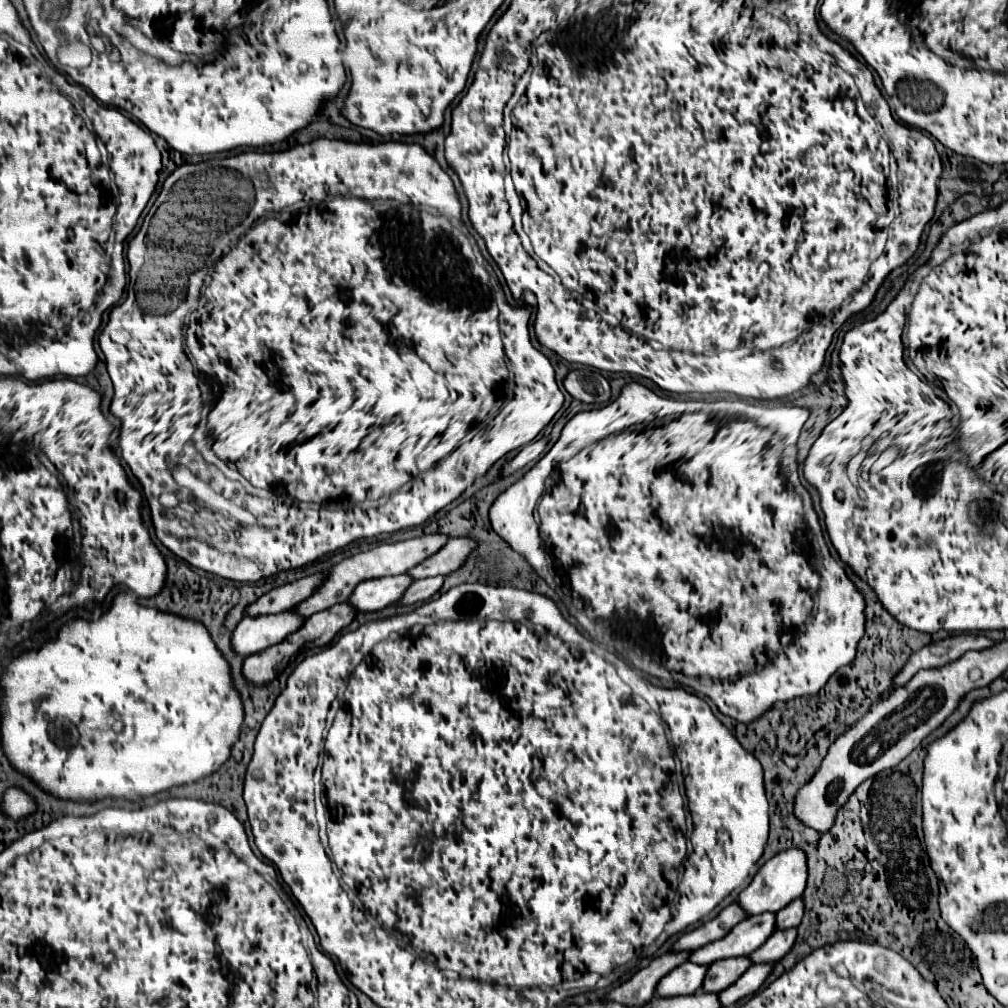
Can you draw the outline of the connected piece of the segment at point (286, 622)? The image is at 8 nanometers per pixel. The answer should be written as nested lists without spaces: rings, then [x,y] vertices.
[[[281,611],[275,615],[257,615],[245,617],[233,633],[233,649],[239,655],[253,655],[271,645],[281,643],[289,633],[295,633],[303,627],[307,619],[297,611]]]

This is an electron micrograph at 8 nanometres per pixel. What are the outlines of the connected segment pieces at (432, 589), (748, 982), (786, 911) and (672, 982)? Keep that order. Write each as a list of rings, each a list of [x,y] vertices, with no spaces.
[[[439,575],[439,577],[415,581],[415,583],[409,587],[409,591],[403,595],[403,605],[411,605],[411,603],[419,603],[419,601],[431,599],[435,593],[441,591],[445,579],[447,579],[447,577]]]
[[[767,961],[767,963],[755,963],[751,965],[731,987],[723,989],[719,993],[719,999],[723,1005],[733,1005],[737,1003],[739,999],[747,997],[747,995],[753,995],[759,991],[759,987],[763,985],[763,981],[769,977],[769,973],[773,971],[775,967],[775,961]]]
[[[803,897],[791,901],[787,907],[783,907],[779,913],[777,913],[777,929],[789,929],[789,927],[797,927],[803,919],[803,909],[805,909],[805,903],[803,903]]]
[[[683,963],[677,969],[673,969],[669,975],[665,975],[657,985],[659,997],[675,997],[675,995],[691,995],[703,987],[707,965],[697,963]]]

